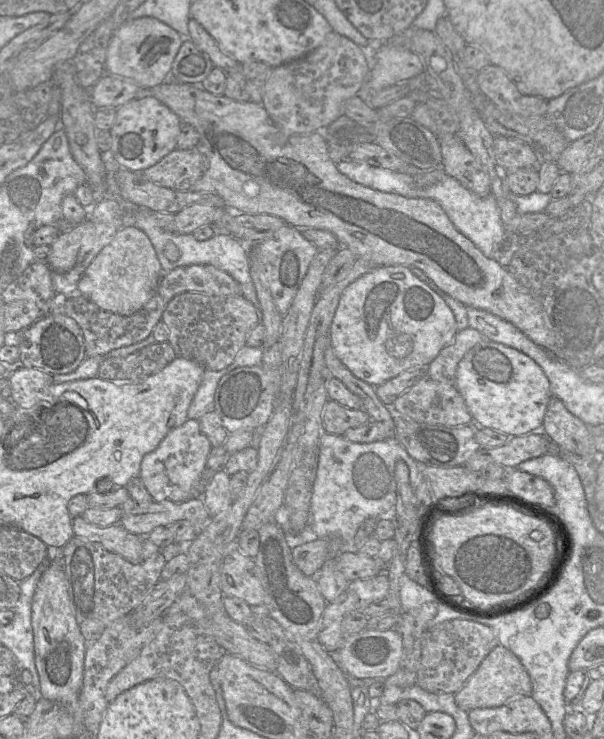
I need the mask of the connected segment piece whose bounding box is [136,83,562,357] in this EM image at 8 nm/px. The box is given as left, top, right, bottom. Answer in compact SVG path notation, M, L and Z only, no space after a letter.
M162 83L143 89L136 98L155 97L178 116L181 124L189 124L198 132L199 142L205 147L209 159L209 167L191 187L191 191L217 194L229 209L237 213L267 214L280 218L299 230L315 228L329 231L340 246L347 247L358 258L365 259L374 266L416 267L453 299L466 307L487 311L512 323L535 344L558 357L562 339L556 334L541 302L506 267L493 258L486 257L470 239L458 231L436 201L406 198L358 184L336 168L328 153L324 132L292 135L284 144L279 144L281 131L261 104L238 102L224 95L211 94L199 86Z

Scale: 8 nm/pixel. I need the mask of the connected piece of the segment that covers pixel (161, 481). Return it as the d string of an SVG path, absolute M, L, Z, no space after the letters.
M187 419L181 426L169 431L159 445L145 454L141 461L140 478L153 500L182 502L195 497L211 448L196 419Z

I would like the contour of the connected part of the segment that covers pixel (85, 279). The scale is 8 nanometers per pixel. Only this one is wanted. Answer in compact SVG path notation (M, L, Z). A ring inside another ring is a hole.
M135 226L121 228L91 262L77 284L80 292L101 309L129 316L141 309L154 294L162 268L147 235Z

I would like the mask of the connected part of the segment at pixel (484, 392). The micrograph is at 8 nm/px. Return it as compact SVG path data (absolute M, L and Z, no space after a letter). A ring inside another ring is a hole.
M492 341L478 343L465 354L457 367L456 388L474 423L510 437L539 433L552 398L550 382L532 358Z

